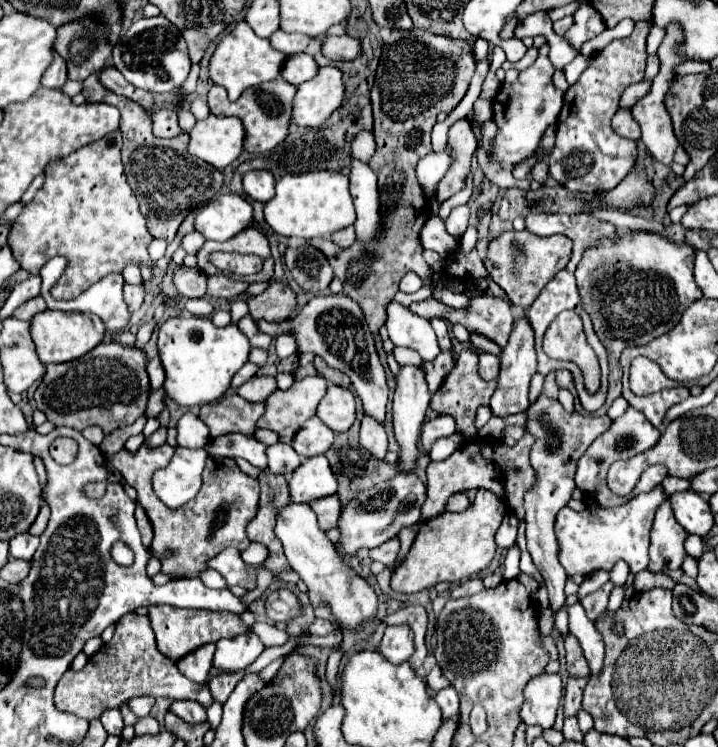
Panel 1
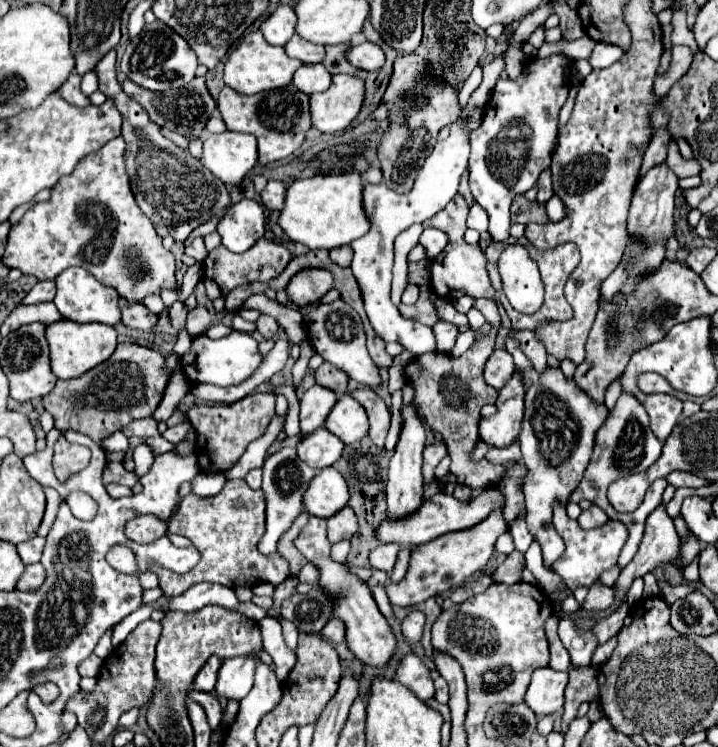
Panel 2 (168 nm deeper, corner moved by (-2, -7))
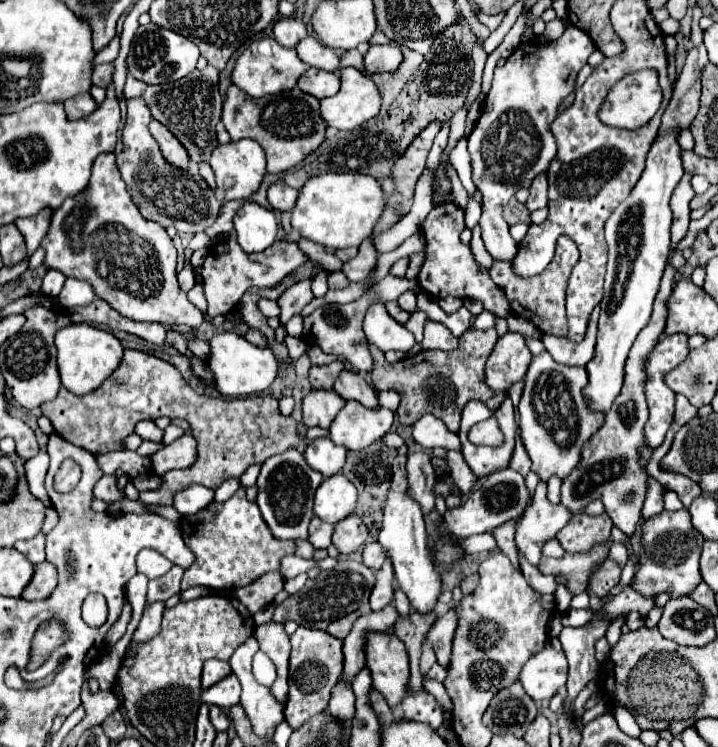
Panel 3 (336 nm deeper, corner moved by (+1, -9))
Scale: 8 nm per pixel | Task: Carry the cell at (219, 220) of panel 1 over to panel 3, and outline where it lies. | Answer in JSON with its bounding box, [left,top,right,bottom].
[234,201,278,253]

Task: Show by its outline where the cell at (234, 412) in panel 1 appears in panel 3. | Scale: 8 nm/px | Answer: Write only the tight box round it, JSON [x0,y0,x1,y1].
[40,349,306,505]

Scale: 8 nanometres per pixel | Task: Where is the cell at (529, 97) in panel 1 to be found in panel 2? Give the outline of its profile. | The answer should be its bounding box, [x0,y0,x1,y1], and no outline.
[469,55,569,243]

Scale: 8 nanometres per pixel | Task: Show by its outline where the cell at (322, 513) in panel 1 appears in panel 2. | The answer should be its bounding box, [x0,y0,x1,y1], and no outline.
[327,507,359,543]

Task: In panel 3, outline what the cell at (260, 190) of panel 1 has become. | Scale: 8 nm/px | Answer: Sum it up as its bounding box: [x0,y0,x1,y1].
[268,181,298,211]

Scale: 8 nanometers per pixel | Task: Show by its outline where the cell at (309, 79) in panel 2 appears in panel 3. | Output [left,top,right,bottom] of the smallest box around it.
[298,67,340,99]

